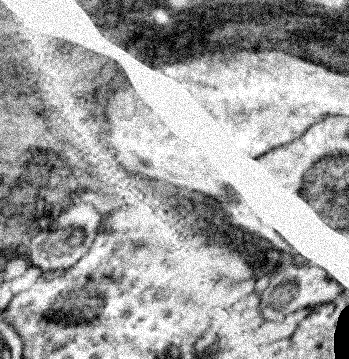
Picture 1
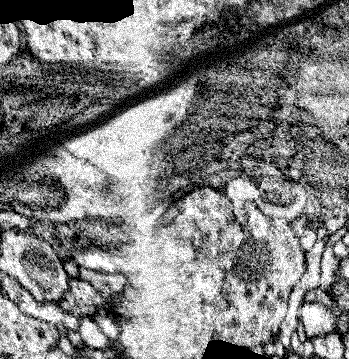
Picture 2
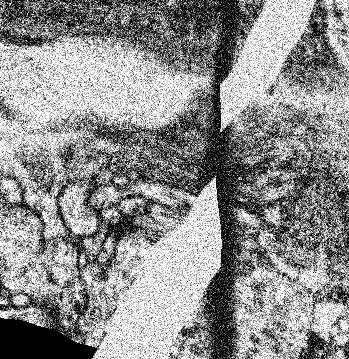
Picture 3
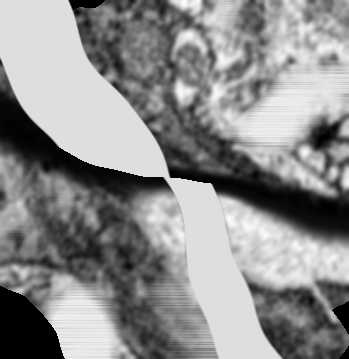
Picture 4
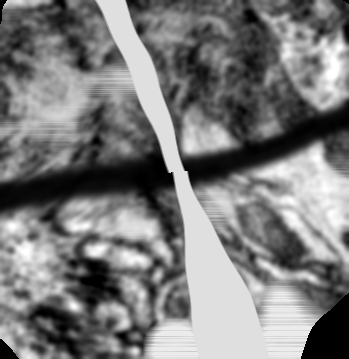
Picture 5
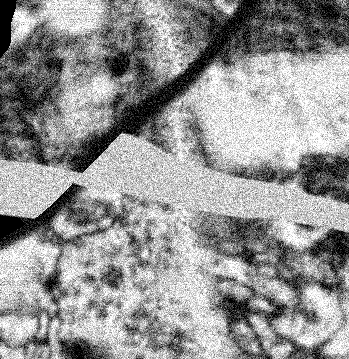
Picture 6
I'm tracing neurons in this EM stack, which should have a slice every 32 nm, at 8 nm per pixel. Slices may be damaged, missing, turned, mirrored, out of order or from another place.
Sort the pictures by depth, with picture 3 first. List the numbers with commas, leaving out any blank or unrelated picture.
3, 6, 4, 5, 2, 1

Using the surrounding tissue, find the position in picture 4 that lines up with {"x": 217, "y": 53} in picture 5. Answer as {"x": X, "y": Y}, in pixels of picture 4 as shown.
{"x": 92, "y": 230}

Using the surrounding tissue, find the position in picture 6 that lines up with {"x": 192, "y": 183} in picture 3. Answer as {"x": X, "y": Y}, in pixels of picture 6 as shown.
{"x": 203, "y": 235}

